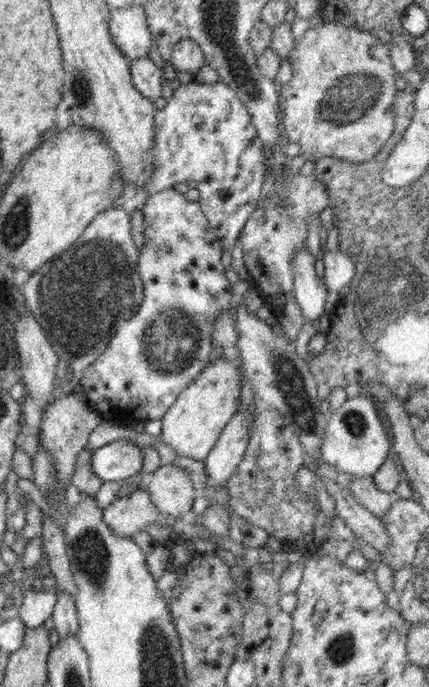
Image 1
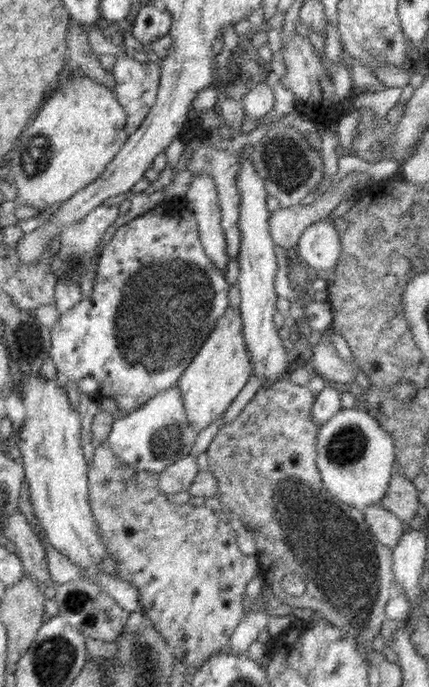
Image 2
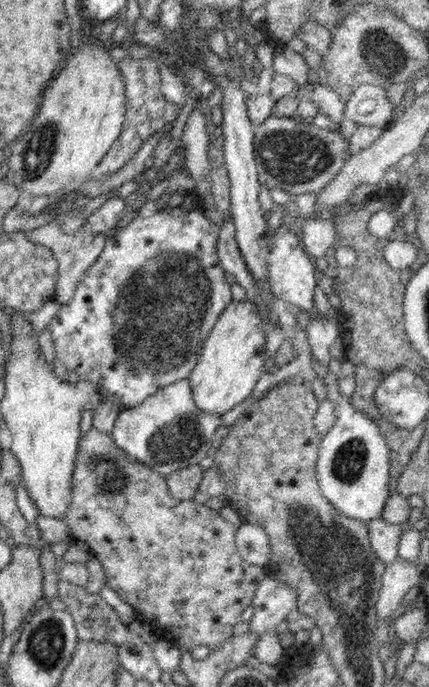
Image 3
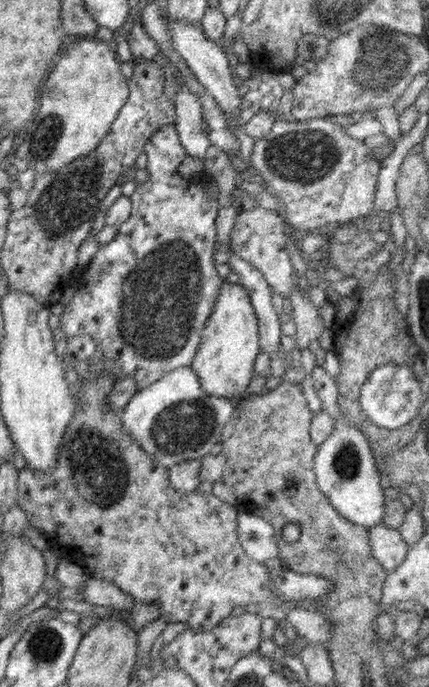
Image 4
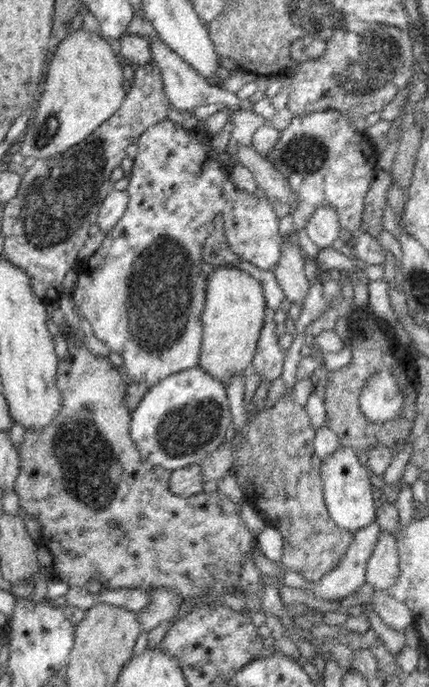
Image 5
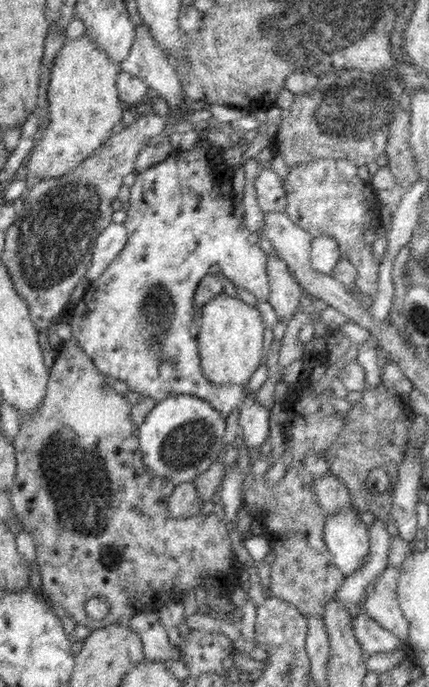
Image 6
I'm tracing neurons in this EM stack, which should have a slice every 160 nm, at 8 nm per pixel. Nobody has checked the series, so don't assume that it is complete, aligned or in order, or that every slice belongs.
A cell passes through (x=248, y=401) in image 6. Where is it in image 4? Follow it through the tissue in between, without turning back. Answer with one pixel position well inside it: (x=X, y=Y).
(x=270, y=329)

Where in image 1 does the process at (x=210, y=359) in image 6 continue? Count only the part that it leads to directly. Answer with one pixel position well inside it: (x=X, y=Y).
(x=193, y=424)

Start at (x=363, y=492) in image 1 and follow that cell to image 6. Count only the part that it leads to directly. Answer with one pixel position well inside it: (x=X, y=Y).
(x=382, y=605)

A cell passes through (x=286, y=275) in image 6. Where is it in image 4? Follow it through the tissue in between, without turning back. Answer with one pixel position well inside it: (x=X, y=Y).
(x=306, y=317)

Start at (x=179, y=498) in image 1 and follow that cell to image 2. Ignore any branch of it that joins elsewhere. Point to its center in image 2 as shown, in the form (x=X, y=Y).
(x=177, y=478)

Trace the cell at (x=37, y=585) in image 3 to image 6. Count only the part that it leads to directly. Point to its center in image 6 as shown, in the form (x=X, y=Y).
(x=10, y=572)

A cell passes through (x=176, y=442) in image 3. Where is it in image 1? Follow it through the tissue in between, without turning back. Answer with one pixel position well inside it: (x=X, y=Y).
(x=119, y=460)

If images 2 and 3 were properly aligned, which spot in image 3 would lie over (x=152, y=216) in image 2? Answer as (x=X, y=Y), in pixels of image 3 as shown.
(x=154, y=218)

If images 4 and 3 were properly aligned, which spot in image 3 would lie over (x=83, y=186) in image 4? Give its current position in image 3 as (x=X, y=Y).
(x=78, y=188)

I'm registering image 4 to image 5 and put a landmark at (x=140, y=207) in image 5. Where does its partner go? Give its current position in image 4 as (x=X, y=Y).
(x=145, y=209)

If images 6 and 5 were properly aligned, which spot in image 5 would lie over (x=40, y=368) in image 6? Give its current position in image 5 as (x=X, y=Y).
(x=42, y=334)

